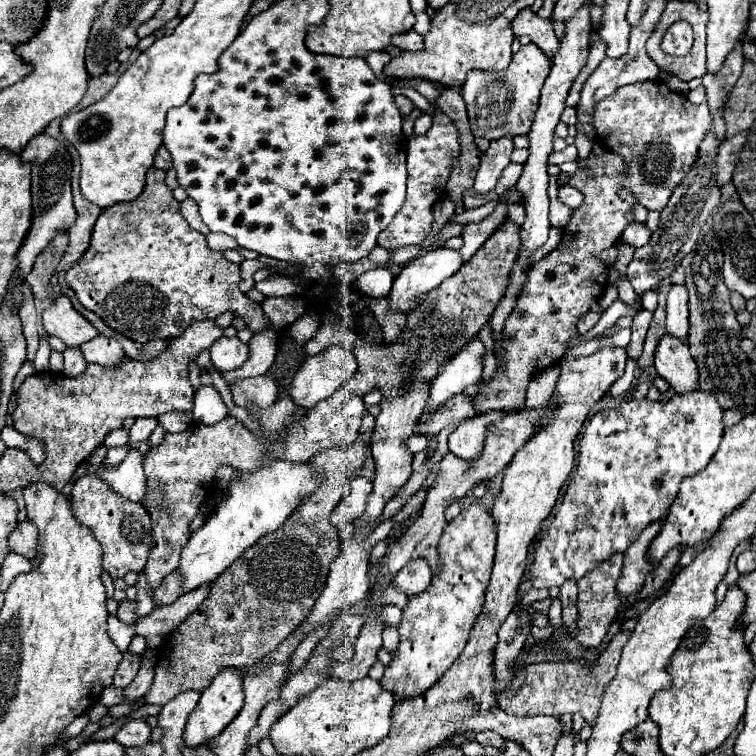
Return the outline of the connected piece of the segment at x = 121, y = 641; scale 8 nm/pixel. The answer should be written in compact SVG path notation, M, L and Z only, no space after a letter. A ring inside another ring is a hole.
M110 615L108 617L108 635L112 637L112 641L116 643L116 647L120 651L128 651L130 639L136 635L136 631L134 631L134 625L126 625L116 615Z

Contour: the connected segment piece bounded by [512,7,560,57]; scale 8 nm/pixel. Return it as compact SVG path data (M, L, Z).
M524 7L524 11L520 11L520 15L516 15L516 19L512 21L512 31L516 37L528 35L532 39L532 43L536 43L548 57L550 55L554 57L556 51L560 49L552 21L540 19L532 11L532 7Z

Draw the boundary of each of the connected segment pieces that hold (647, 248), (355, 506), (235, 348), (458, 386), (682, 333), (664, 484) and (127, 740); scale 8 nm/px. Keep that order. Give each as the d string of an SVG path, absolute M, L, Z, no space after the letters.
M708 133L698 147L698 159L692 165L692 171L684 177L684 181L674 189L668 205L662 211L660 227L652 233L650 241L634 251L634 259L628 265L628 279L638 295L650 291L662 277L668 277L672 269L682 261L682 257L692 251L698 241L700 229L710 213L720 205L720 187L714 179L714 157L718 153L720 141L716 141L714 133Z
M366 477L352 479L352 485L344 493L344 497L338 501L338 507L334 507L334 511L330 515L330 523L334 527L338 527L340 523L354 521L356 515L360 515L360 511L364 511L364 503L366 503L366 497L370 491L372 491L370 479L366 479Z
M220 337L212 347L210 347L210 357L214 367L224 373L224 371L232 371L244 365L244 361L248 359L248 345L242 343L240 339L228 339L228 337Z
M474 339L468 347L464 347L464 351L460 351L460 355L456 355L456 359L448 361L448 367L444 367L440 379L436 379L436 383L432 383L430 387L430 397L424 407L424 415L432 415L440 407L444 407L450 397L482 381L484 353L484 343L480 339Z
M672 285L668 291L666 329L670 335L686 343L688 335L688 291L684 285Z
M690 391L690 393L684 393L684 395L674 395L670 401L662 403L662 401L648 401L648 399L642 399L642 401L622 401L620 405L616 407L606 407L602 409L600 413L596 413L584 435L582 435L582 441L580 441L580 453L578 453L578 469L576 469L576 475L572 477L572 481L568 483L568 489L566 489L566 495L564 495L564 501L562 505L558 507L552 523L542 531L542 537L534 549L534 561L530 565L530 581L536 589L540 587L562 587L566 579L574 579L578 581L580 577L584 577L588 571L596 569L602 561L606 561L610 555L614 553L624 553L642 533L642 529L654 521L660 521L668 515L668 509L672 505L672 501L676 499L676 493L678 493L678 487L682 483L684 477L690 477L690 475L696 475L700 473L708 461L712 459L712 455L718 451L718 445L722 441L722 433L724 433L724 425L722 425L722 407L716 403L716 399L712 399L712 395L708 395L706 391Z
M132 719L128 721L118 733L116 733L116 741L122 747L142 747L150 741L150 725L144 719Z

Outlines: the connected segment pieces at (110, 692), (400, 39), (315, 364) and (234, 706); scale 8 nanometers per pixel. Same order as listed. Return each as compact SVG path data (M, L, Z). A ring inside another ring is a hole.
M113 684L110 687L106 687L101 694L100 702L106 707L121 703L122 699L119 697L122 697L122 691L122 689L113 686Z
M414 29L404 33L404 35L396 35L394 39L394 45L404 49L404 51L420 51L424 47L424 37L418 35Z
M328 347L320 355L306 357L304 365L296 371L296 377L286 387L286 395L294 401L294 405L302 411L312 409L322 399L330 397L338 387L342 387L346 381L350 381L356 373L356 359L350 351L344 351L342 347Z
M228 667L224 671L220 671L214 681L210 683L210 687L204 689L196 709L190 713L188 721L186 721L186 729L184 729L184 745L186 747L200 747L204 743L208 743L210 739L214 739L220 731L224 731L224 727L228 727L228 723L232 723L232 719L240 713L240 707L244 705L244 691L242 691L242 679Z

